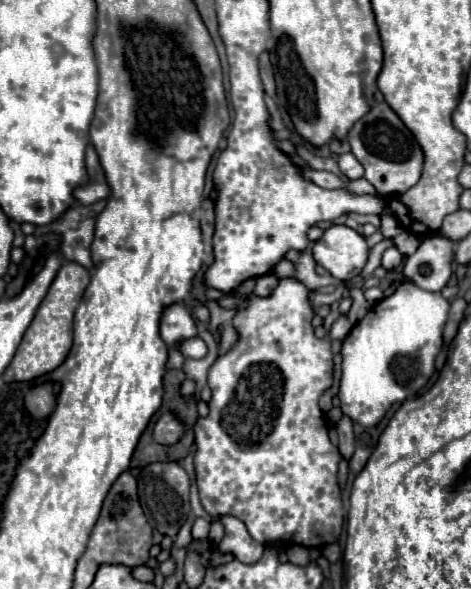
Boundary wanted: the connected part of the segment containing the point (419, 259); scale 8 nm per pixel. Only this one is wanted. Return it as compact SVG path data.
M426 236L416 250L404 262L404 276L410 278L416 286L438 292L446 286L452 274L454 242L444 236Z

